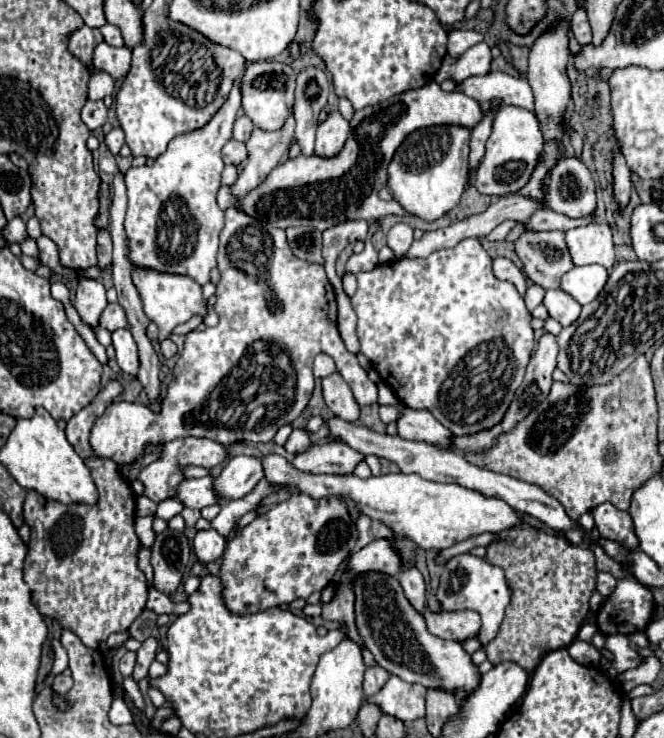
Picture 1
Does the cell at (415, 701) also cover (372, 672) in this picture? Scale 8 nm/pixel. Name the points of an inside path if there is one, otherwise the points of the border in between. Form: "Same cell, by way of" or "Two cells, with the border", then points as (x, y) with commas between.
Two cells, with the border (365, 699), (378, 693), (389, 680), (390, 674)

